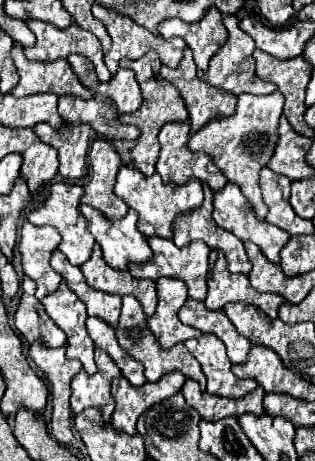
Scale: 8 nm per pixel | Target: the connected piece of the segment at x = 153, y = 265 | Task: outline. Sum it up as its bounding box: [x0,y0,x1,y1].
[129,237,211,301]

